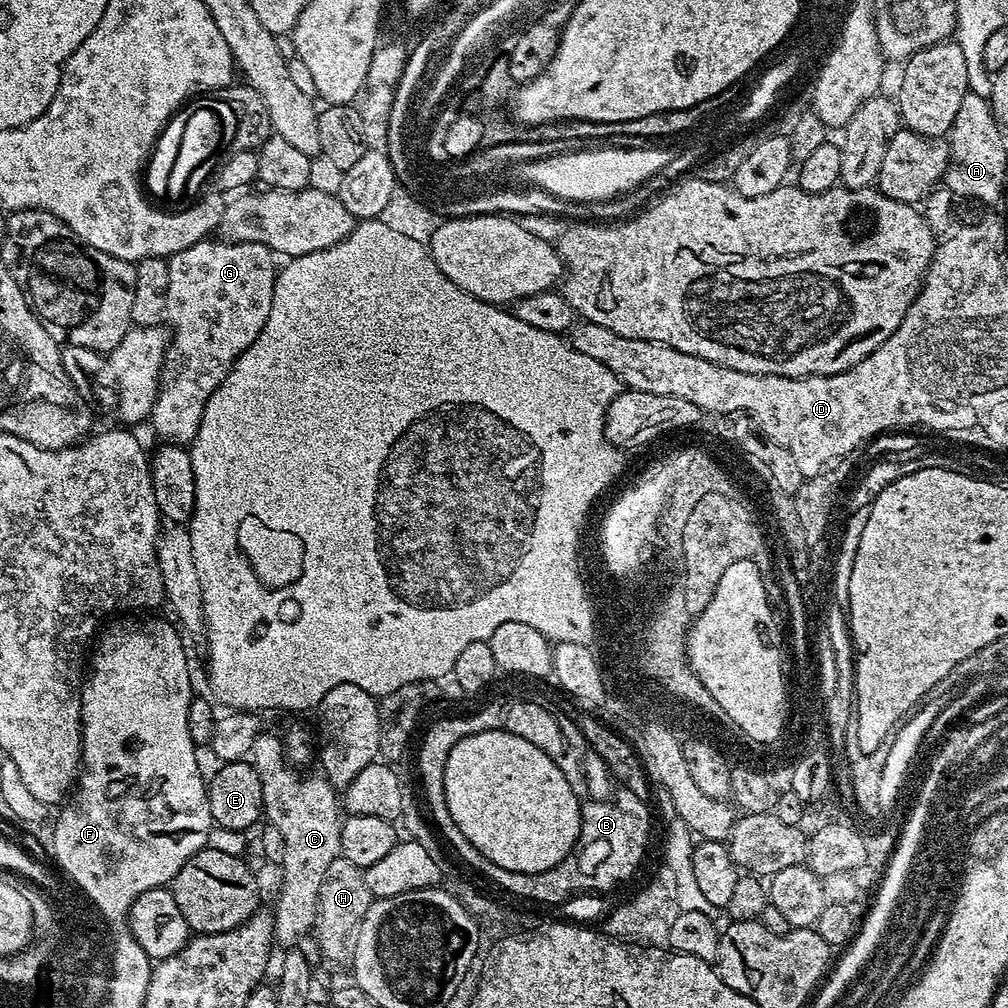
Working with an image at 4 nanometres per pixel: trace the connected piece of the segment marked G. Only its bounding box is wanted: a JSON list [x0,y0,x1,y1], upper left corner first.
[150,238,278,446]

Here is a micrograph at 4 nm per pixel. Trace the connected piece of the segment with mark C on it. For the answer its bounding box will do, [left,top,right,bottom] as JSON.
[250,732,342,946]

